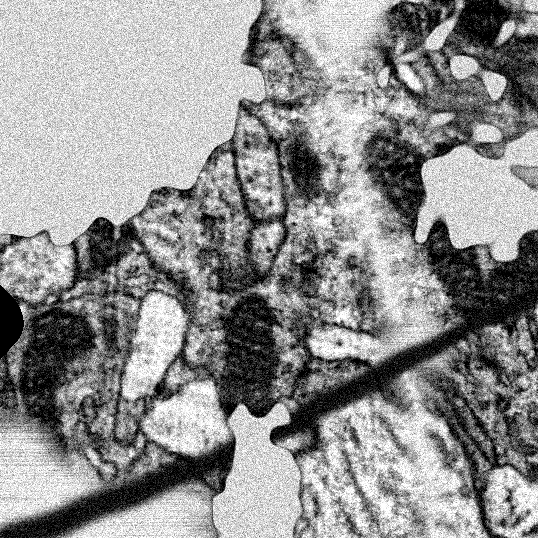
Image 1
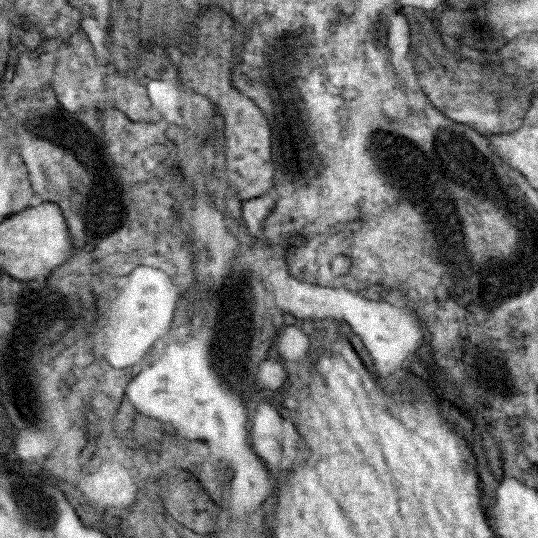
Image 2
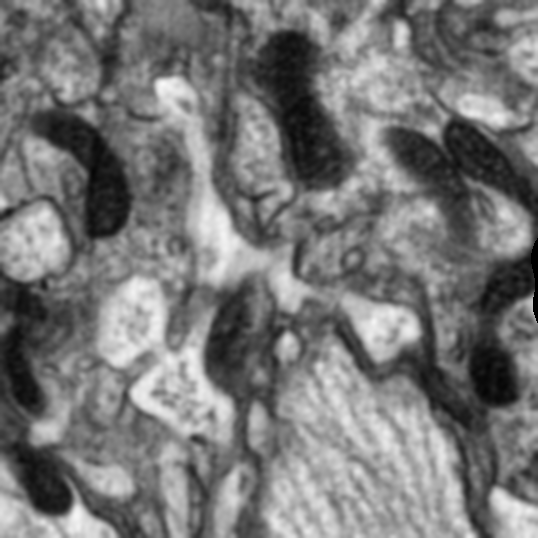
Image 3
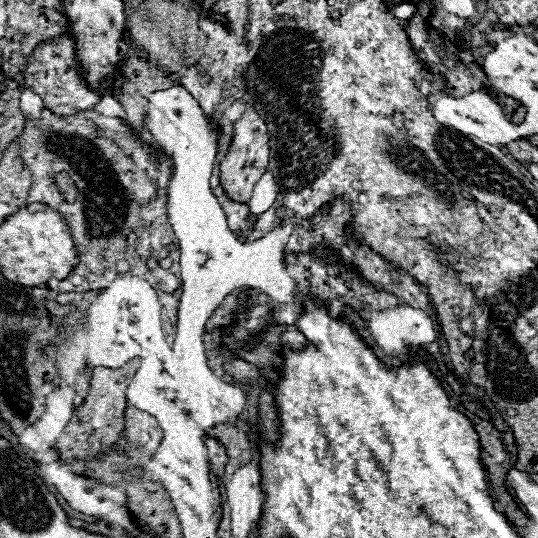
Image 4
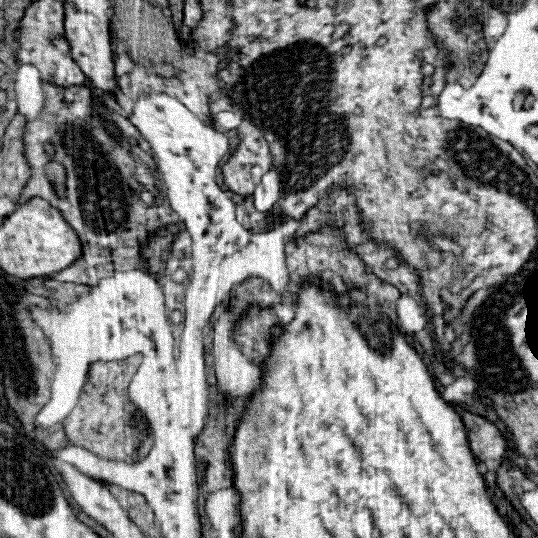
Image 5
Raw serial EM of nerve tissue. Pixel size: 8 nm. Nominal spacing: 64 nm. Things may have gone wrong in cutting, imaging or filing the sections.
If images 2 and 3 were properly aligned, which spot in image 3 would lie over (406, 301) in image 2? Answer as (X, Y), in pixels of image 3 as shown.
(412, 300)

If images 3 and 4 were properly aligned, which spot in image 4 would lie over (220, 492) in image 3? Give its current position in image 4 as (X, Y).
(241, 485)

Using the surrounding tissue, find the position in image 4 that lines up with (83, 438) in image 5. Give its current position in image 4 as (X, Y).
(78, 446)

